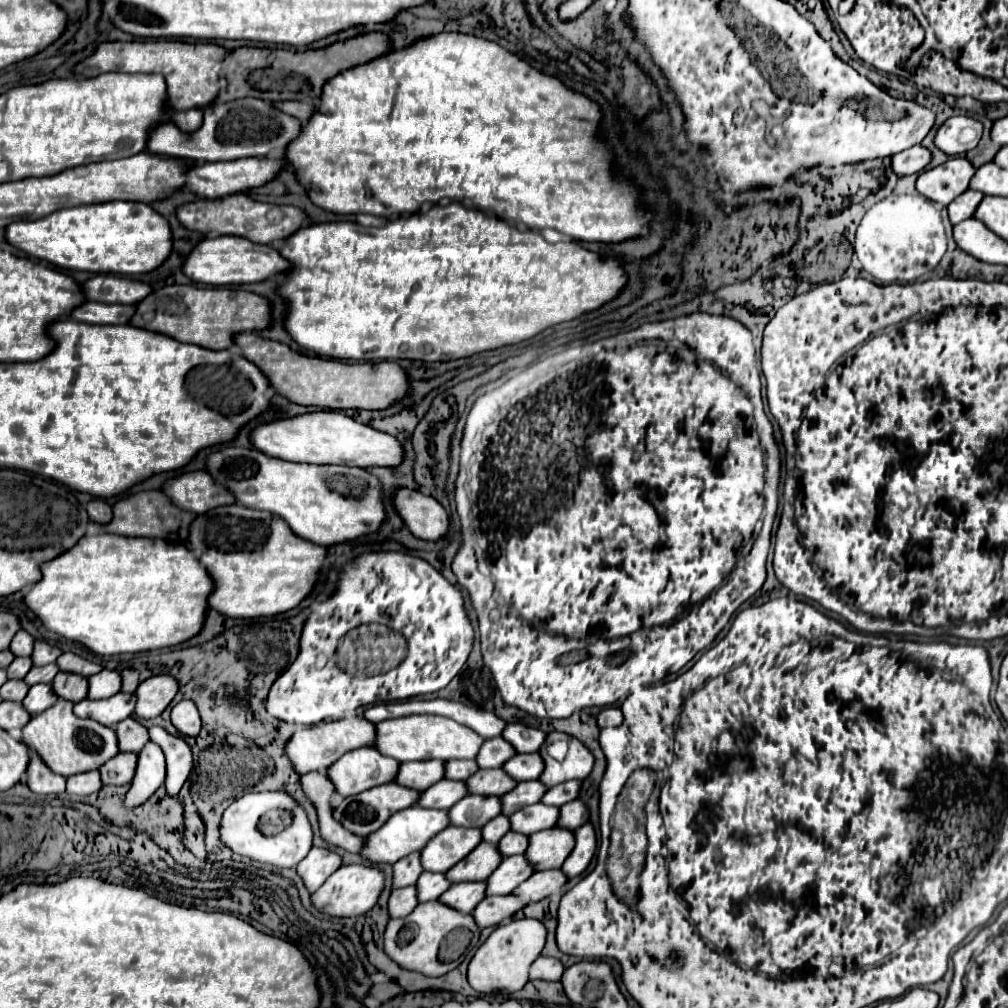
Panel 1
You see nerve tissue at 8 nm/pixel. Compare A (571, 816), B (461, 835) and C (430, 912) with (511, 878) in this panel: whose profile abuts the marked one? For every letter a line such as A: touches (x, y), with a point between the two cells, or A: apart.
A: apart
B: apart
C: apart

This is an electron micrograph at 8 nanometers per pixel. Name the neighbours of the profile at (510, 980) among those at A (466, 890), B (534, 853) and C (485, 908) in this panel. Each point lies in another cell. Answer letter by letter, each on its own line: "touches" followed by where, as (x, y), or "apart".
A: apart
B: apart
C: touches (505, 922)

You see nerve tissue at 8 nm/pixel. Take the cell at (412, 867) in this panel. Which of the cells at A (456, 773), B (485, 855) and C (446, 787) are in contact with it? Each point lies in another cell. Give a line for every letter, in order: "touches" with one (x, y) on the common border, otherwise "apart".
A: apart
B: apart
C: apart

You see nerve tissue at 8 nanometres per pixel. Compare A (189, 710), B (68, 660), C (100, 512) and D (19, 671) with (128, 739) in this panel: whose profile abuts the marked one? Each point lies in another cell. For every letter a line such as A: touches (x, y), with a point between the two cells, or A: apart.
A: apart
B: apart
C: apart
D: apart

